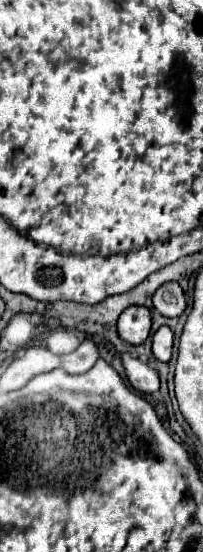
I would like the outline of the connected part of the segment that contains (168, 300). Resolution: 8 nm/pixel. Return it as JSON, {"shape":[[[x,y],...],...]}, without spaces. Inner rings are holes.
{"shape":[[[163,284],[153,296],[153,306],[159,314],[167,318],[177,318],[185,310],[187,300],[179,284]]]}

